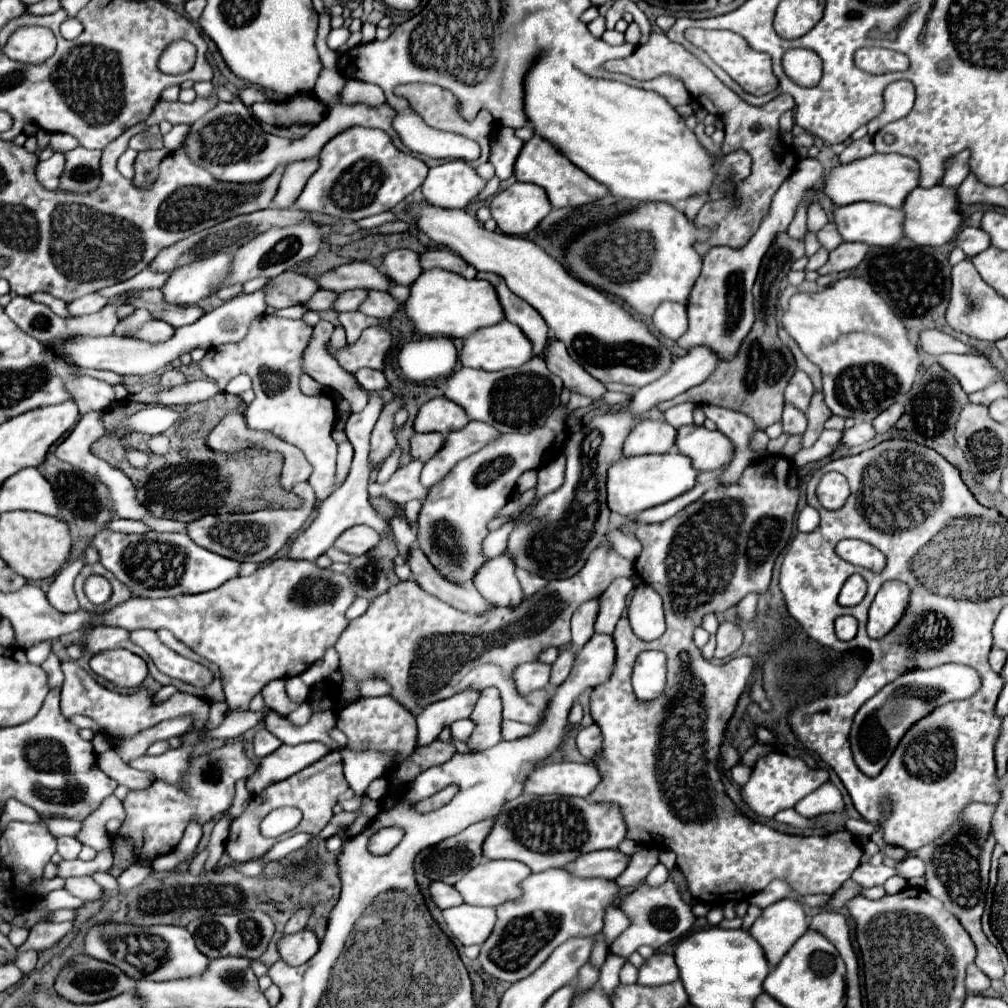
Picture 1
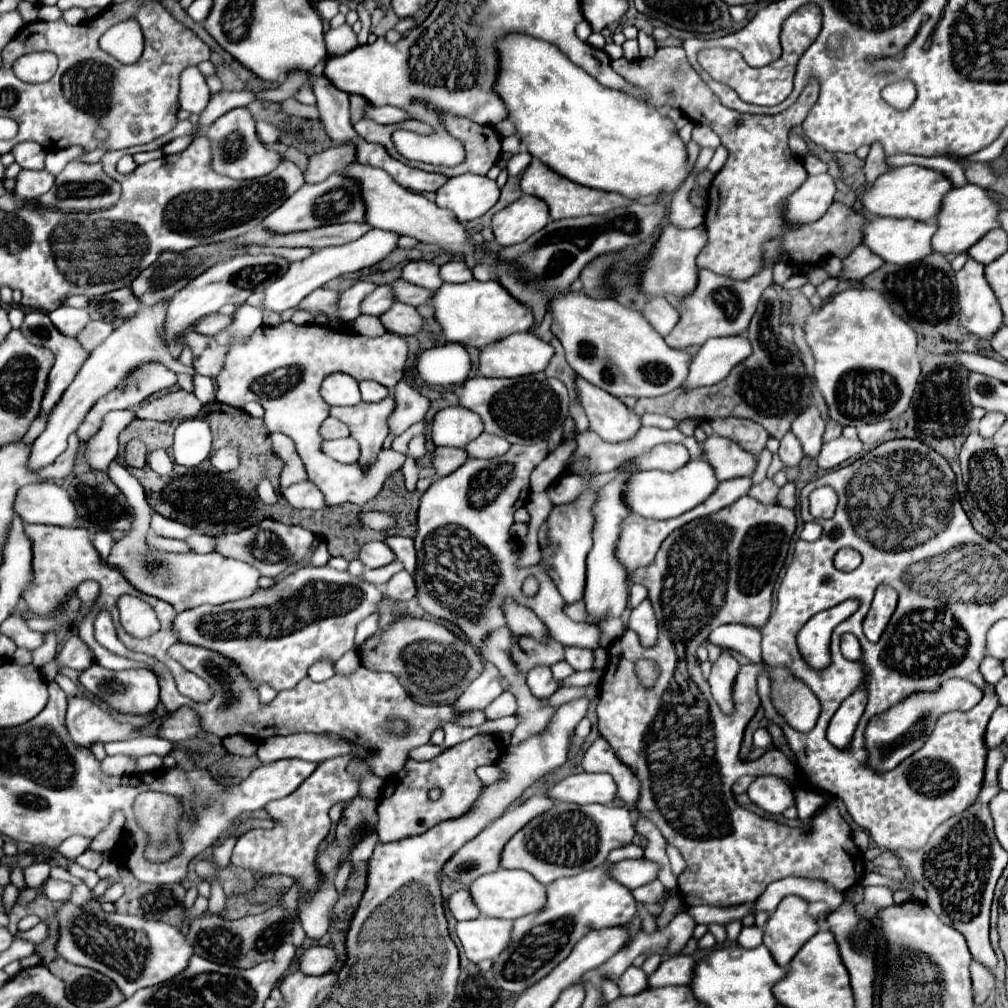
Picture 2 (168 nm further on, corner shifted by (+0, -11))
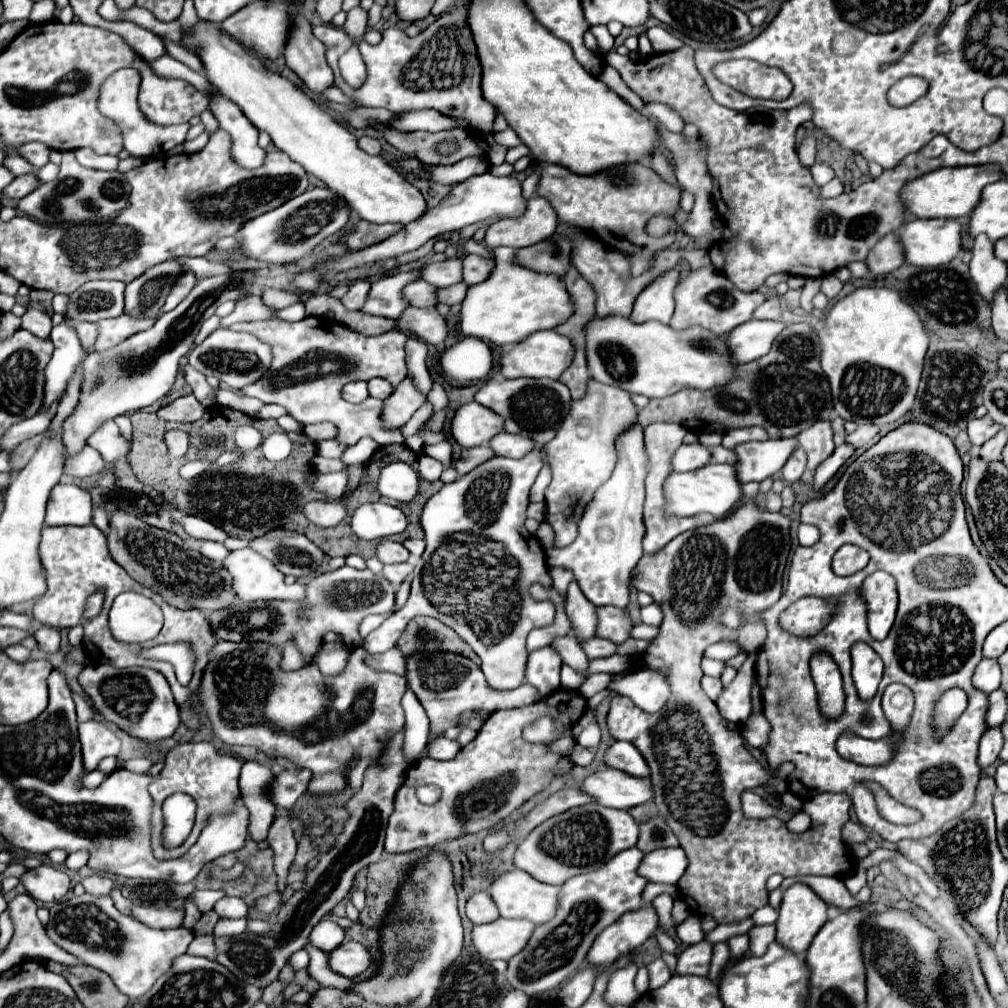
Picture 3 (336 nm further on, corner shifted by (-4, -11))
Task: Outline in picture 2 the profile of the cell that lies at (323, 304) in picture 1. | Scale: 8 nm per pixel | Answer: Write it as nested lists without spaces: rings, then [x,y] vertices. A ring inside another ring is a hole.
[[[359,279],[353,287],[349,287],[347,291],[341,293],[339,297],[339,315],[343,321],[353,321],[361,315],[361,303],[363,299],[375,291],[375,283]]]

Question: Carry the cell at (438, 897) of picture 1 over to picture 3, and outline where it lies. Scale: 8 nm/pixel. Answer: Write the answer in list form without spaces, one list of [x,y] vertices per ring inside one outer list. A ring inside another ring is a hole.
[[[481,891],[481,893],[475,893],[467,905],[465,905],[465,913],[467,917],[473,921],[473,923],[491,923],[499,917],[499,911],[491,899],[489,893]]]

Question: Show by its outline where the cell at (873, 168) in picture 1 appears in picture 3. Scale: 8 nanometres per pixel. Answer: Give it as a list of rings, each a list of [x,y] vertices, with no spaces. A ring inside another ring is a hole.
[[[977,165],[977,167],[941,167],[929,171],[927,175],[919,175],[919,179],[903,185],[901,189],[901,203],[907,213],[923,219],[943,217],[943,219],[957,219],[965,217],[973,211],[975,203],[979,201],[981,189],[987,183],[995,183],[1001,179],[1001,171],[995,165]]]

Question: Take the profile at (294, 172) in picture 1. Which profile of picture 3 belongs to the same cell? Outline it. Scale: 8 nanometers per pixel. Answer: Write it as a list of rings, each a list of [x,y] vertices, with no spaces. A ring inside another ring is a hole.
[[[361,137],[359,139],[359,149],[367,151],[369,155],[379,155],[381,153],[381,143],[377,137]]]

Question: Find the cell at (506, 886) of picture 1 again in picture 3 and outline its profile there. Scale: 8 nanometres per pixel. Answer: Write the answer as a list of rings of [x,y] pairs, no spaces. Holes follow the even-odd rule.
[[[511,869],[511,871],[507,871],[507,875],[499,875],[499,879],[495,879],[495,883],[491,883],[491,887],[489,887],[489,895],[495,901],[501,917],[507,917],[507,919],[529,919],[535,925],[545,923],[545,921],[549,921],[555,915],[557,893],[559,893],[559,887],[547,885],[547,883],[539,883],[537,879],[533,879],[531,875],[527,875],[521,869]]]

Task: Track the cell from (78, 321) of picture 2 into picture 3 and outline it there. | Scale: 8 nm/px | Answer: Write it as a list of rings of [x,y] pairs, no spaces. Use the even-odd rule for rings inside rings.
[[[63,319],[51,329],[51,341],[55,345],[53,359],[45,367],[45,401],[43,407],[61,399],[67,381],[71,379],[77,363],[83,359],[83,349],[75,331],[75,321]]]

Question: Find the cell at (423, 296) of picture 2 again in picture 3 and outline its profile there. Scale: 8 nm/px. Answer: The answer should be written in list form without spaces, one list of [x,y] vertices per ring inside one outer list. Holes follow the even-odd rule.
[[[455,283],[451,287],[443,287],[437,289],[437,303],[445,303],[445,305],[459,305],[461,299],[465,297],[467,291],[467,283]]]

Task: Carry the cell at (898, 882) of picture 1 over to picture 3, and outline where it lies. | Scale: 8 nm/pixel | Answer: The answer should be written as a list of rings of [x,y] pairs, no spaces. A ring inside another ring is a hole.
[[[807,875],[807,877],[791,877],[791,879],[783,879],[781,883],[781,891],[787,891],[791,885],[795,883],[805,883],[809,885],[827,905],[833,905],[833,907],[839,907],[843,911],[849,911],[853,909],[859,901],[869,901],[871,897],[871,887],[863,887],[859,891],[857,897],[849,895],[849,891],[845,889],[843,881],[839,877],[815,877],[815,875]]]

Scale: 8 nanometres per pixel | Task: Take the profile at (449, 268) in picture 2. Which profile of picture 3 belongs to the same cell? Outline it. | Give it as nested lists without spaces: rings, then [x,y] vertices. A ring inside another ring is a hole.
[[[467,255],[463,259],[463,281],[469,285],[481,283],[483,279],[489,277],[493,269],[493,263],[489,259],[483,259],[479,255]]]

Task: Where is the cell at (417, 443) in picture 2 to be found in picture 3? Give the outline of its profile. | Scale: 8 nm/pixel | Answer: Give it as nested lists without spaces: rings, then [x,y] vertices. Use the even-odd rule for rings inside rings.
[[[443,441],[443,443],[437,443],[437,445],[425,445],[425,447],[423,447],[423,453],[435,457],[435,459],[441,461],[445,467],[451,465],[451,443],[449,443],[449,441]]]

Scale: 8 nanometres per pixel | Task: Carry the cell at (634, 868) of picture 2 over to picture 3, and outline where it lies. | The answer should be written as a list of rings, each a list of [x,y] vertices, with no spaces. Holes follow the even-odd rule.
[[[681,847],[657,849],[643,857],[639,865],[639,875],[643,875],[649,883],[677,885],[685,869],[687,869],[687,857]]]

